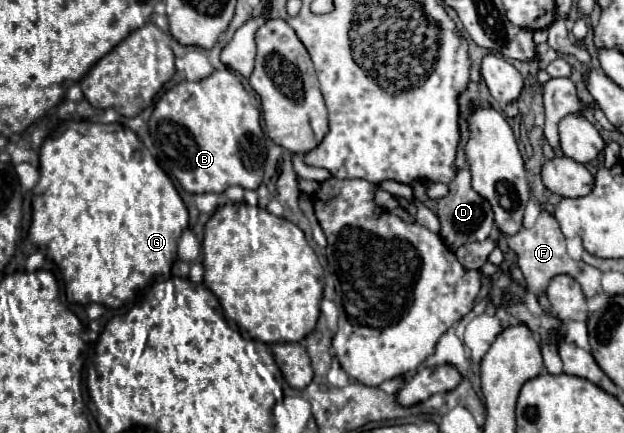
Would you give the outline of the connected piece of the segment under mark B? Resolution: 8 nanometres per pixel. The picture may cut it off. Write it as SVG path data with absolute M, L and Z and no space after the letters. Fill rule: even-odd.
M229 68L215 70L205 80L179 82L159 98L149 118L151 140L159 164L179 182L183 190L191 194L201 192L221 194L229 186L241 186L245 190L259 188L263 180L263 164L267 150L265 150L265 136L259 124L259 110L253 108L249 100L251 98L243 88L241 80Z

